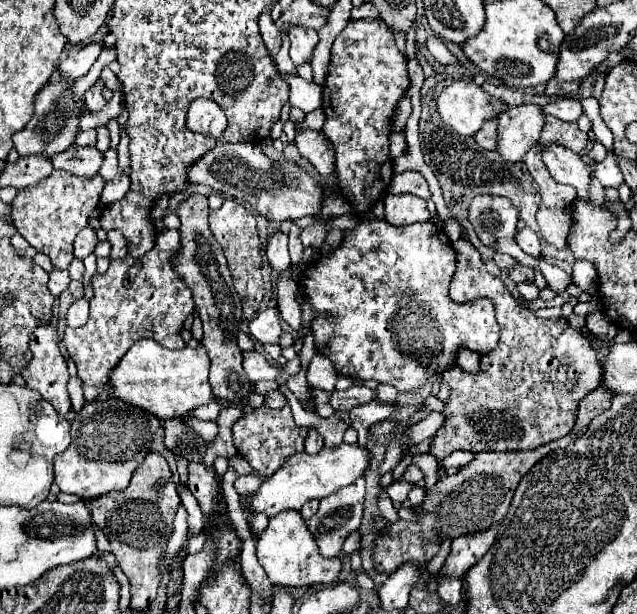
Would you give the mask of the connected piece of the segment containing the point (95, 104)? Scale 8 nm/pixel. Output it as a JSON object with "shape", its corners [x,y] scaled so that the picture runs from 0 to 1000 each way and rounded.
{"shape":[[[154,129],[154,138],[148,138],[148,145],[138,145],[138,148],[135,148],[135,155],[132,155],[132,168],[135,168],[138,181],[144,181],[144,184],[160,181],[160,178],[163,178],[163,171],[168,169],[160,151],[157,151],[157,148],[160,148],[160,142],[163,142],[163,132],[160,132],[160,129]]]}

